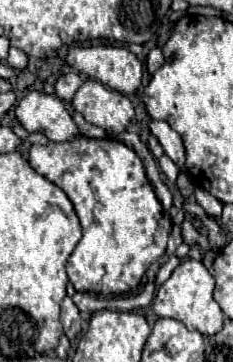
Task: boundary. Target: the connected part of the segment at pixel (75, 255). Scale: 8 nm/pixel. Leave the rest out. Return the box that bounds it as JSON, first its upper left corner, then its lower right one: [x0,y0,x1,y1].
[29,137,172,295]

